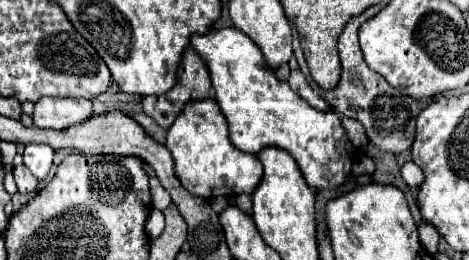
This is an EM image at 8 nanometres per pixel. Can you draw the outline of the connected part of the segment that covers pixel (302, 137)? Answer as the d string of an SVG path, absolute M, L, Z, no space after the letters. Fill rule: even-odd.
M208 29L202 35L192 35L190 45L208 67L216 103L228 121L234 147L252 155L266 145L288 151L312 189L326 189L344 183L346 175L350 175L356 149L346 137L338 113L312 109L290 89L288 83L280 83L274 71L264 67L260 49L240 29Z

